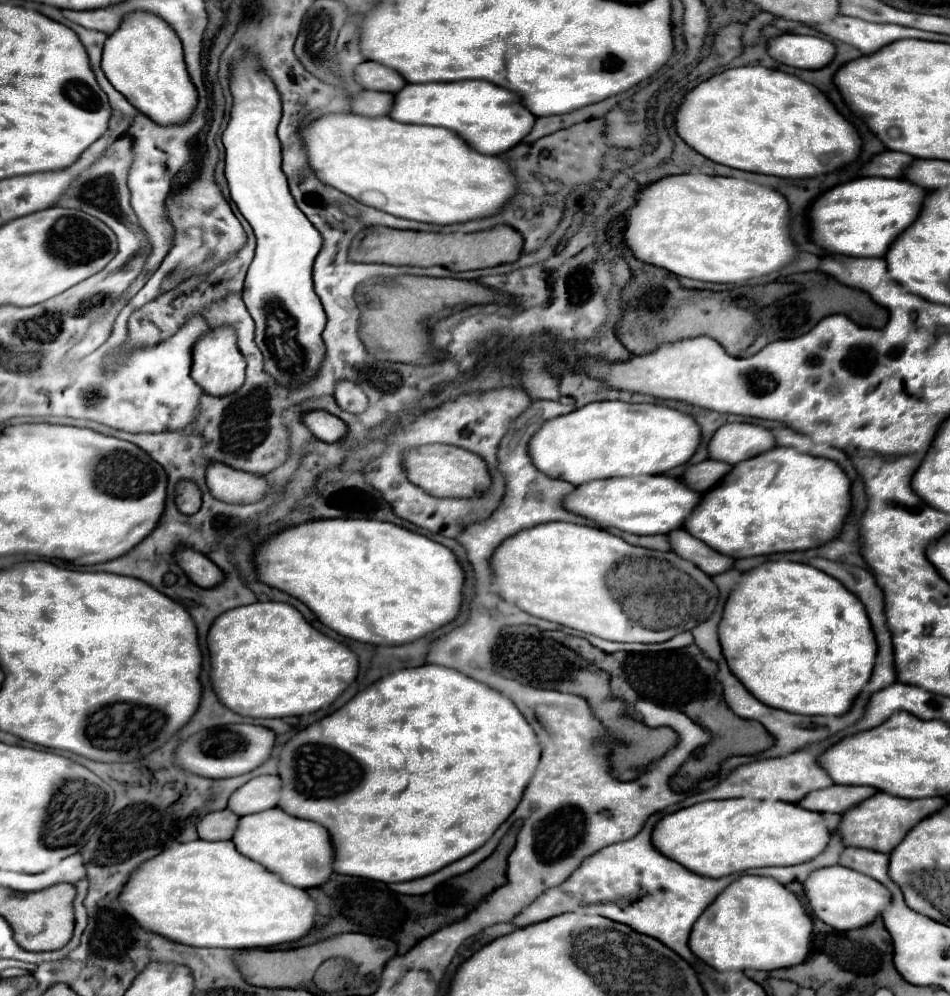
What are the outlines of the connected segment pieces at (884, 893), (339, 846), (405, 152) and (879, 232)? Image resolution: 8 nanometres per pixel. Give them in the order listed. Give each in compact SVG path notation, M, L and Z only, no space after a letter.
M829 866L813 872L805 880L805 894L815 916L841 932L871 924L891 904L891 892L881 882L845 866Z
M425 664L419 668L405 668L395 674L389 674L381 678L379 682L371 684L363 692L359 692L353 700L349 700L343 708L333 712L331 716L311 724L303 732L295 734L281 750L279 754L279 776L283 780L281 800L279 808L283 808L287 814L295 818L305 818L319 822L325 826L331 834L333 846L335 846L335 862L333 870L347 876L361 876L377 882L407 882L415 878L429 876L465 856L479 850L493 834L495 830L511 816L511 812L521 802L523 790L527 788L527 782L533 778L535 766L541 758L541 746L539 738L533 732L531 724L523 718L519 708L505 698L495 688L477 682L453 668L437 666L437 664Z
M329 114L321 116L319 122L305 126L301 136L309 154L309 164L319 180L341 190L361 204L385 210L387 214L407 220L445 226L469 222L475 218L487 218L487 214L495 214L495 210L499 210L503 202L509 202L511 194L515 194L515 186L519 186L519 182L515 182L515 174L511 174L511 166L507 166L503 158L471 150L471 146L467 146L463 138L445 128L403 124L395 122L389 116L367 118L359 114Z
M855 178L851 182L839 184L819 196L811 210L811 238L817 246L831 254L845 254L845 256L883 256L883 254L861 254L861 252L885 252L889 250L891 242L915 218L923 208L923 198L927 190L907 182L905 178Z

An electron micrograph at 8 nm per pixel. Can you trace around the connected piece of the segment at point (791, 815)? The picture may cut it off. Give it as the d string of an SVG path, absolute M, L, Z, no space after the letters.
M709 800L665 816L653 830L653 846L667 858L707 878L739 874L749 868L809 862L829 842L825 818L797 804L775 800Z

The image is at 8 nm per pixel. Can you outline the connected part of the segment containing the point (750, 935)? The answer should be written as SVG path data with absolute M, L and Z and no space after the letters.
M741 876L731 886L727 886L715 902L701 914L695 922L689 946L705 964L713 966L719 972L725 970L763 970L771 972L777 968L791 968L801 964L809 954L813 934L811 916L805 912L801 900L789 892L783 884L765 876Z

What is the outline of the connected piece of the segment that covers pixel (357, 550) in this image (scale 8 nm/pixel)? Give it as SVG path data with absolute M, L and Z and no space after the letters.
M313 520L283 530L257 550L259 578L301 602L341 636L375 644L415 642L461 612L465 572L457 556L423 534L379 520Z

